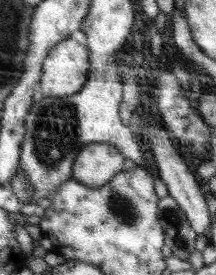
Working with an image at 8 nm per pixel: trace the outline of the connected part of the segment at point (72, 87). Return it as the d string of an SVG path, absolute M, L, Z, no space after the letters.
M66 39L53 48L42 69L37 88L46 97L76 96L89 83L89 57L76 39Z

